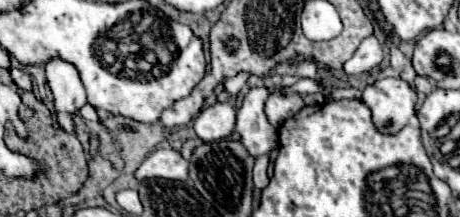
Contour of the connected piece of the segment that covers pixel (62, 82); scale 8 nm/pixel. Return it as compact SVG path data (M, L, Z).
M49 60L45 66L49 88L55 96L57 122L67 134L75 134L73 116L87 104L85 88L73 64L63 60Z

